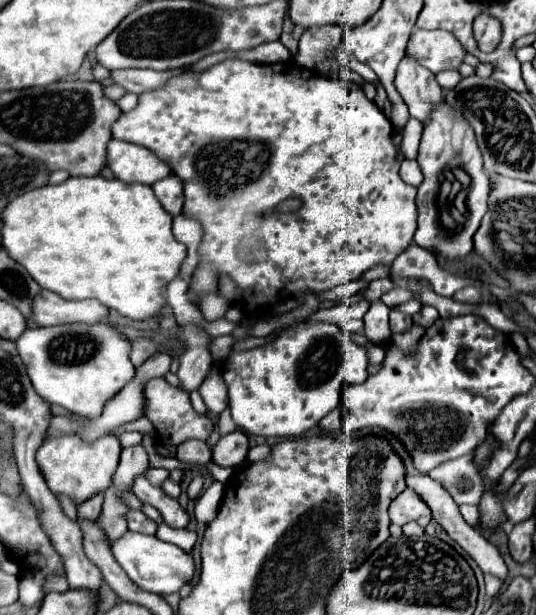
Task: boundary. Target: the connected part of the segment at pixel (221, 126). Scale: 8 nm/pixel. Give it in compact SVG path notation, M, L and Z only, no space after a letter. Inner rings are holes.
M224 60L220 64L210 66L204 72L186 72L180 78L172 78L164 88L144 92L138 96L138 106L130 112L122 112L120 118L112 126L112 136L118 140L126 140L132 144L140 144L150 148L156 156L166 160L172 166L172 172L184 182L184 212L204 226L204 240L200 244L200 264L194 270L190 282L190 298L198 302L200 294L216 292L218 278L228 274L242 288L242 304L248 312L258 312L270 304L274 304L280 296L288 294L306 294L306 292L324 292L336 288L340 284L358 280L362 272L372 268L374 264L392 264L394 258L412 242L412 234L416 230L416 188L402 182L398 176L400 164L394 160L396 148L392 144L392 124L380 112L380 108L368 100L362 88L354 82L346 82L340 78L322 78L312 70L300 68L294 62L284 64L252 64L244 60ZM288 198L302 200L302 206L296 212L278 212L276 206Z

